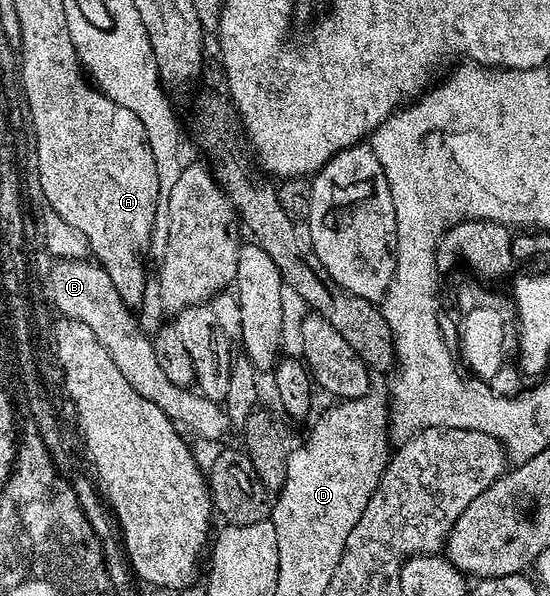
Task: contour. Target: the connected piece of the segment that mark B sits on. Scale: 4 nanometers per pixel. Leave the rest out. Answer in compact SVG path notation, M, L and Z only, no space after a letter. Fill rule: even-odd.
M58 259L57 264L49 272L49 300L58 308L60 315L67 320L83 322L89 327L95 338L107 350L111 362L119 366L119 374L143 394L159 410L169 415L169 419L182 429L190 428L197 436L205 440L217 440L225 431L230 431L229 419L225 417L225 409L218 401L209 400L196 390L171 382L167 374L163 374L163 366L159 366L159 358L155 358L153 341L143 329L137 325L128 305L115 290L115 284L107 274L107 270L96 262L83 260ZM185 427L185 428L184 428Z

